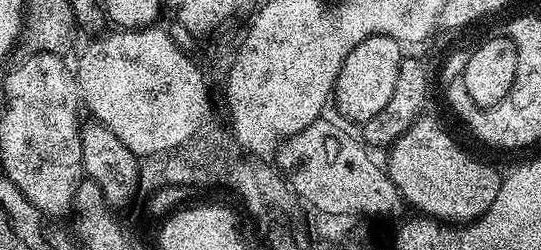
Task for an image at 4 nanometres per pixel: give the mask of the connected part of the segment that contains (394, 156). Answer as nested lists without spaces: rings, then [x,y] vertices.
[[[419,119],[389,146],[384,168],[403,202],[439,223],[469,223],[492,207],[503,174],[469,157],[434,121]]]

